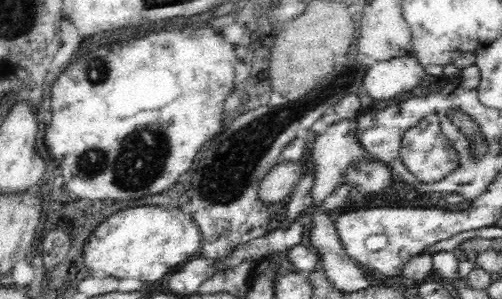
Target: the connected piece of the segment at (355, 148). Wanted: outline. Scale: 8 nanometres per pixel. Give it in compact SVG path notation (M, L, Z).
M354 118L339 120L329 126L325 132L316 136L313 147L308 153L312 171L315 173L315 182L312 186L312 207L317 209L317 204L321 200L328 198L337 190L346 167L350 163L364 157L364 154L372 157L357 139L356 125Z

